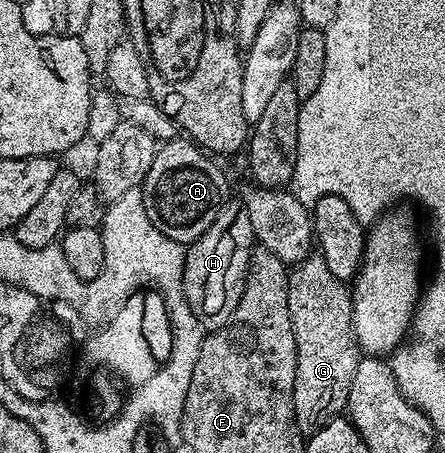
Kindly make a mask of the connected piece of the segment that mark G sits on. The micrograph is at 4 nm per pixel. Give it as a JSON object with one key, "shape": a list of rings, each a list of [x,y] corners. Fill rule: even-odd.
{"shape":[[[313,253],[291,268],[288,277],[290,317],[294,325],[296,346],[296,372],[294,373],[294,417],[301,435],[318,433],[331,419],[337,418],[347,408],[350,397],[350,381],[354,381],[354,369],[358,369],[362,352],[356,345],[352,328],[352,296],[349,288],[326,265],[318,253]]]}

